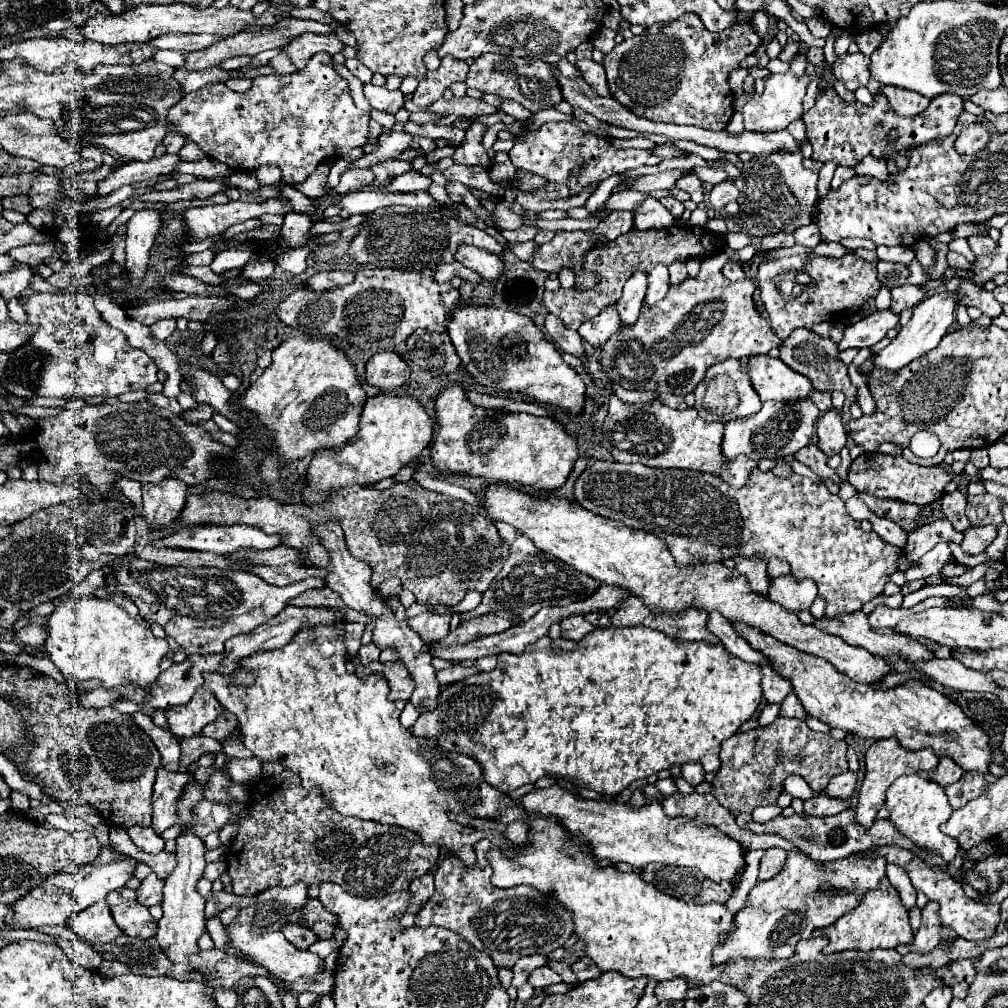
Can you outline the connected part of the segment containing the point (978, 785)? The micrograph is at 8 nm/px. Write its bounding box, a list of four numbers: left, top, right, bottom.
[945,771,997,809]

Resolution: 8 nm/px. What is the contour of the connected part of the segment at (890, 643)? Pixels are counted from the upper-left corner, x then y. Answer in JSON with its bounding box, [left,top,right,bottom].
[813,611,935,661]

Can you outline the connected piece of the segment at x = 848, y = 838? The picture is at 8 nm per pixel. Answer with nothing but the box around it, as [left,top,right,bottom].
[749,809,947,871]

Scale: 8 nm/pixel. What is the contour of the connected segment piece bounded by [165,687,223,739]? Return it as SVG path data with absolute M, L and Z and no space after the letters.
M199 687L187 705L167 709L167 723L177 739L187 739L201 735L201 729L221 715L223 707L219 701L211 699L207 687Z

